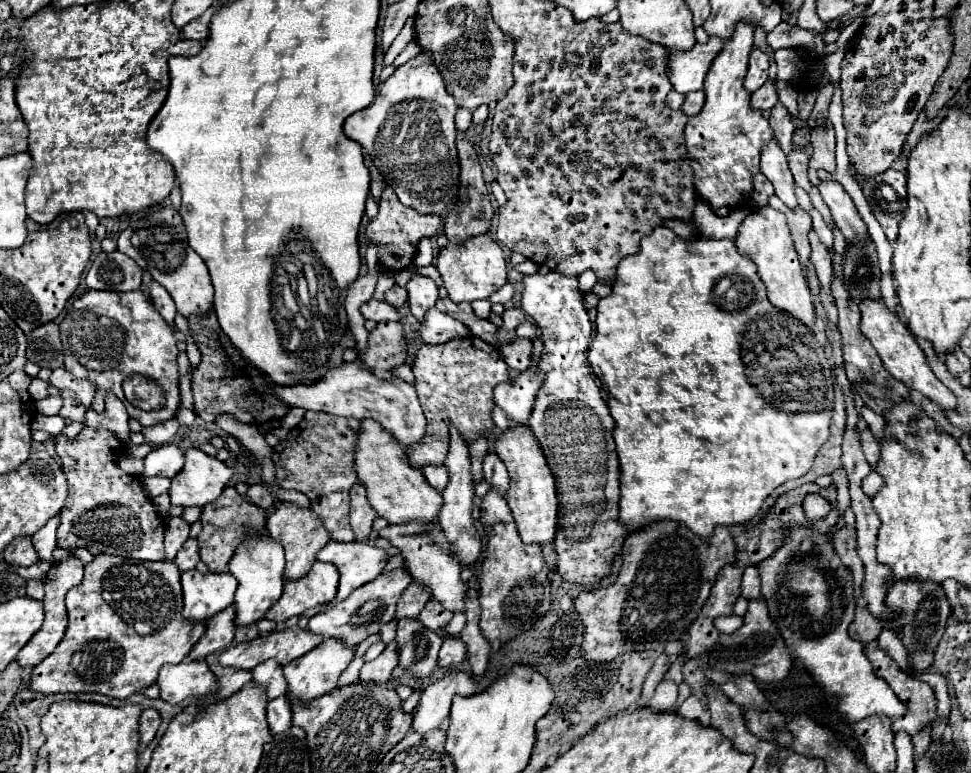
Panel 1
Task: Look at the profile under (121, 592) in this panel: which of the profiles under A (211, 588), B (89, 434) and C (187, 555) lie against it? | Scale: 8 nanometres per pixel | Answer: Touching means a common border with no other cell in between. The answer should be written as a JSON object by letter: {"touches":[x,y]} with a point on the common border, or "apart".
{"A":{"touches":[182,604]},"B":{"touches":[129,557]},"C":{"touches":[176,566]}}

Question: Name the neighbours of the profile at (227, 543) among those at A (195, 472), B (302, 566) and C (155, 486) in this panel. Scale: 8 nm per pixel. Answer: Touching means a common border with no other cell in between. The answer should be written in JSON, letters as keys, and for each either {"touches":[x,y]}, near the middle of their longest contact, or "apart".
{"A":{"touches":[216,498]},"B":{"touches":[266,522]},"C":"apart"}

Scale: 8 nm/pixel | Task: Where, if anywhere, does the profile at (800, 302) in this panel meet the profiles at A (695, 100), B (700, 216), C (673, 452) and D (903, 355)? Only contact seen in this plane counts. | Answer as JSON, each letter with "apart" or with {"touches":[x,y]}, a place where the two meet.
{"A":"apart","B":{"touches":[740,224]},"C":{"touches":[766,290]},"D":"apart"}

